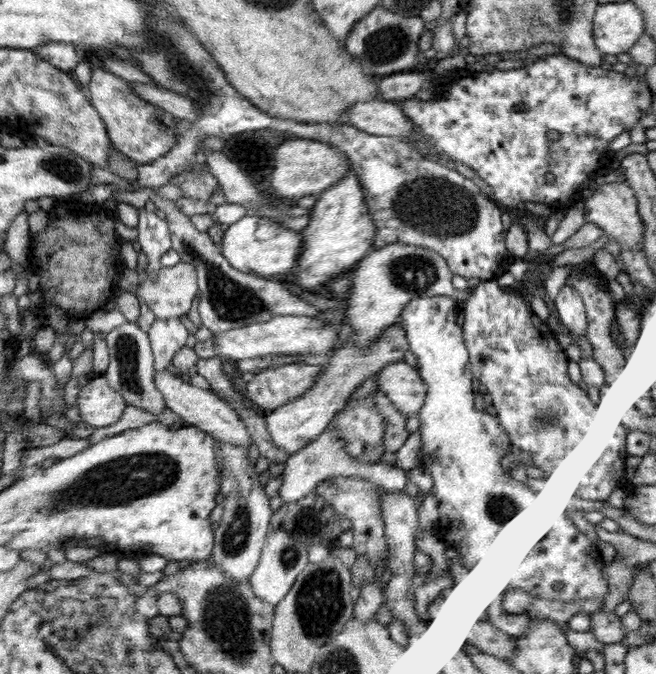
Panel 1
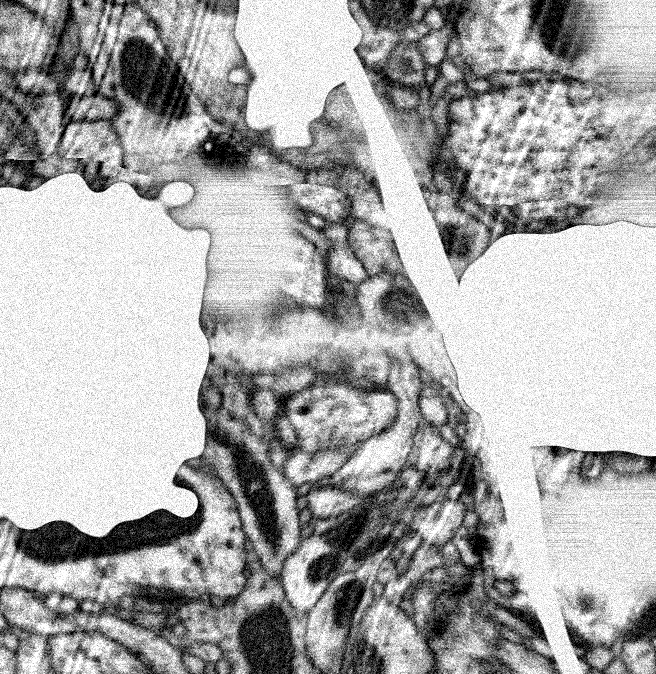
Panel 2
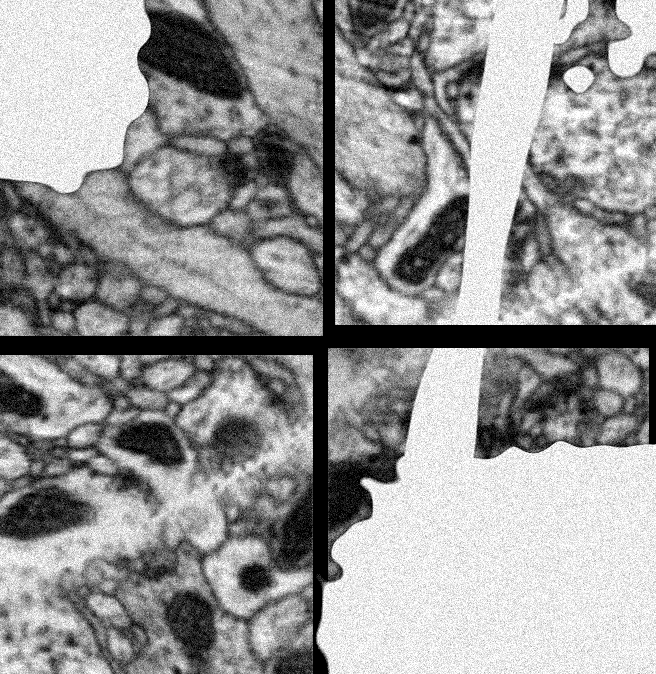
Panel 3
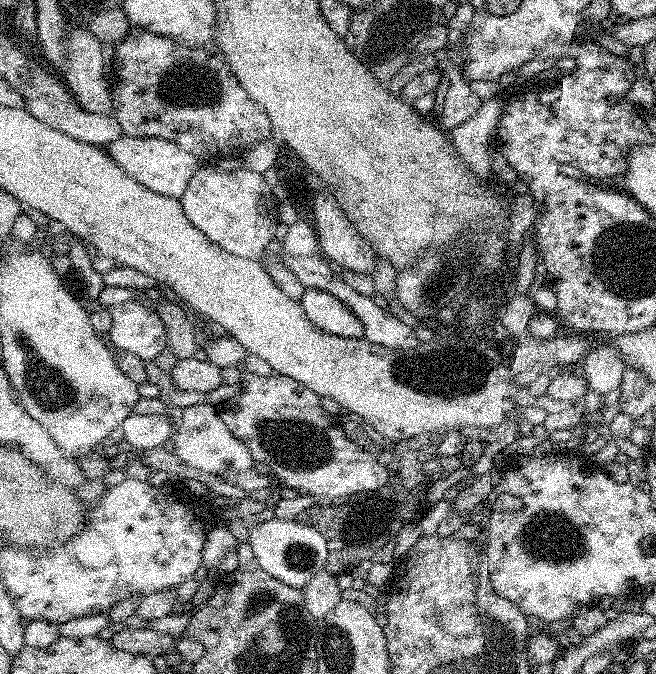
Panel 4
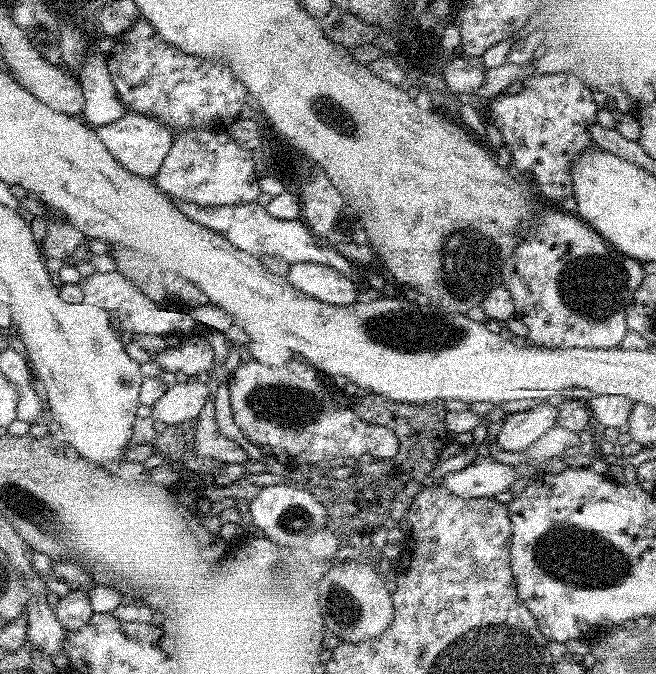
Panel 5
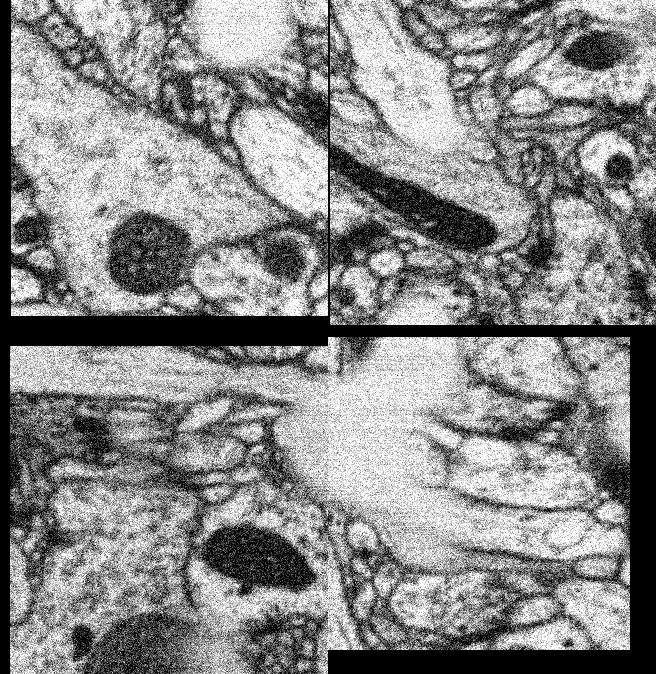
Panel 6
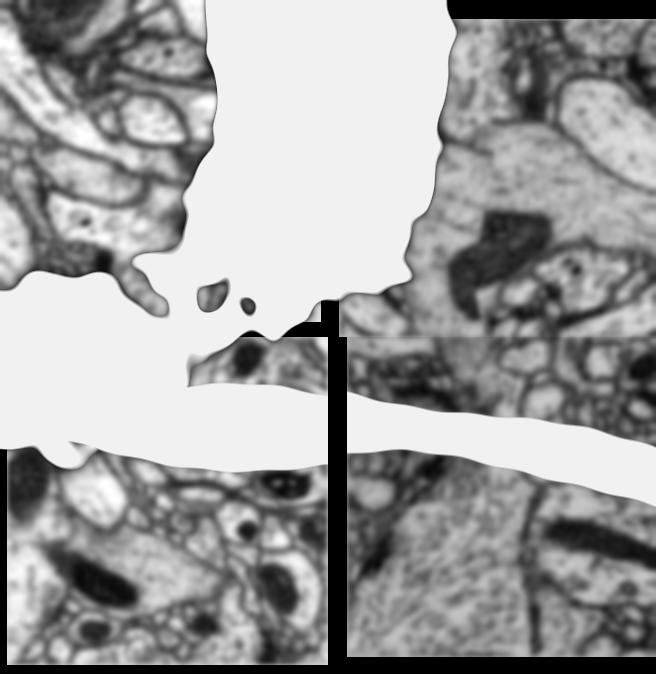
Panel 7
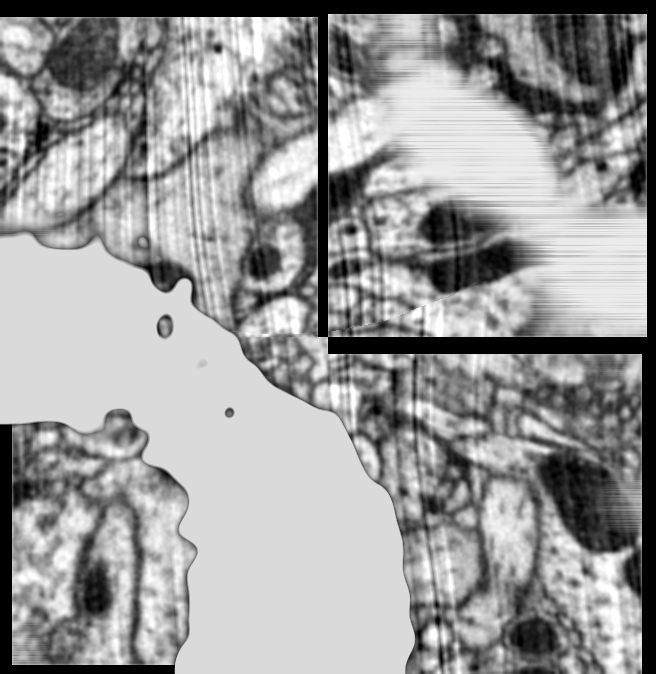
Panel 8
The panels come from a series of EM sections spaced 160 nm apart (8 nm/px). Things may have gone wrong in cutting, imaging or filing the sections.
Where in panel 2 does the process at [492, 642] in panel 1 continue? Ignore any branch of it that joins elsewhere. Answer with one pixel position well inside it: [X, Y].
[528, 665]

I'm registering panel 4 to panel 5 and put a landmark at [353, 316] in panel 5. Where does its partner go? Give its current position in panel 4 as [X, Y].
[378, 356]

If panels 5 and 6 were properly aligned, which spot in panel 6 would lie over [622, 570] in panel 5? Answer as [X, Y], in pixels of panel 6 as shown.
[283, 565]

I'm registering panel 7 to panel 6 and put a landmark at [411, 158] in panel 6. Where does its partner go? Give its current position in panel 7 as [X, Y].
[69, 511]

